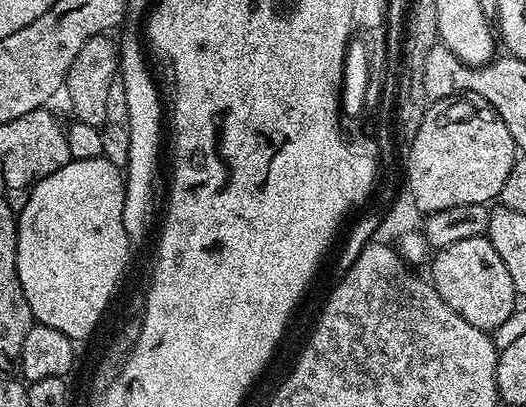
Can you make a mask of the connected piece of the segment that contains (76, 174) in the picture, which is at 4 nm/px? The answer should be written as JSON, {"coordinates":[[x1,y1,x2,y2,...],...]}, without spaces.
{"coordinates":[[97,156,91,160,71,160,56,174,48,174,48,178,39,180,33,188,29,189,25,197,26,205,22,212,17,213,18,221,18,277,20,286,24,290,24,298,28,298,28,306,32,310,35,321,44,326,52,326,52,330,60,330,69,340,81,342,85,336,90,336,94,332,94,327,102,320,102,315,106,312,106,307,110,304,110,295,114,292,114,287,118,284,118,279,122,276,122,271,126,268,126,263,130,260,132,245,128,234,124,230,124,198,126,197,126,182,123,169,117,168,112,162,108,162,102,156]]}

